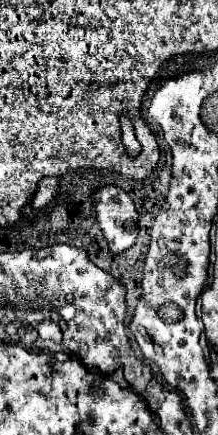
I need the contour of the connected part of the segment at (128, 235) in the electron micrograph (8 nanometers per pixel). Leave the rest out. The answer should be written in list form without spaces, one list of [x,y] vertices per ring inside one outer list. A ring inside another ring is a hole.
[[[109,185],[99,189],[93,195],[93,201],[95,201],[97,221],[99,227],[103,229],[109,251],[113,255],[123,253],[135,243],[139,233],[137,211],[131,197],[123,189]]]

